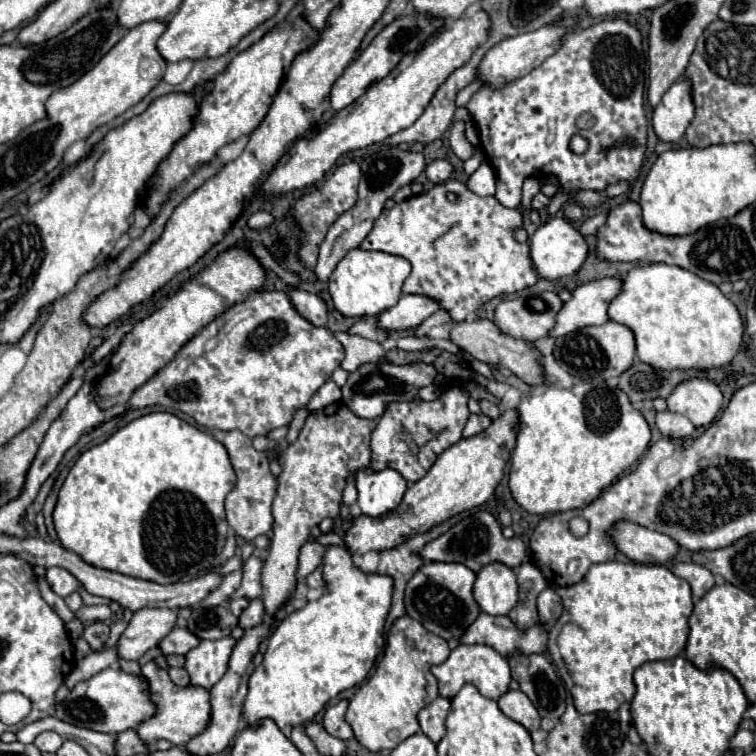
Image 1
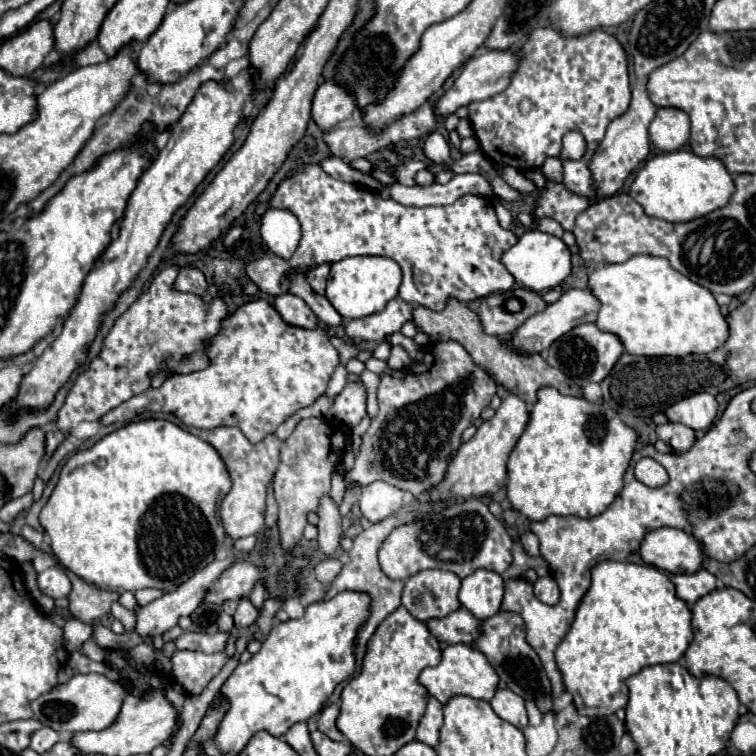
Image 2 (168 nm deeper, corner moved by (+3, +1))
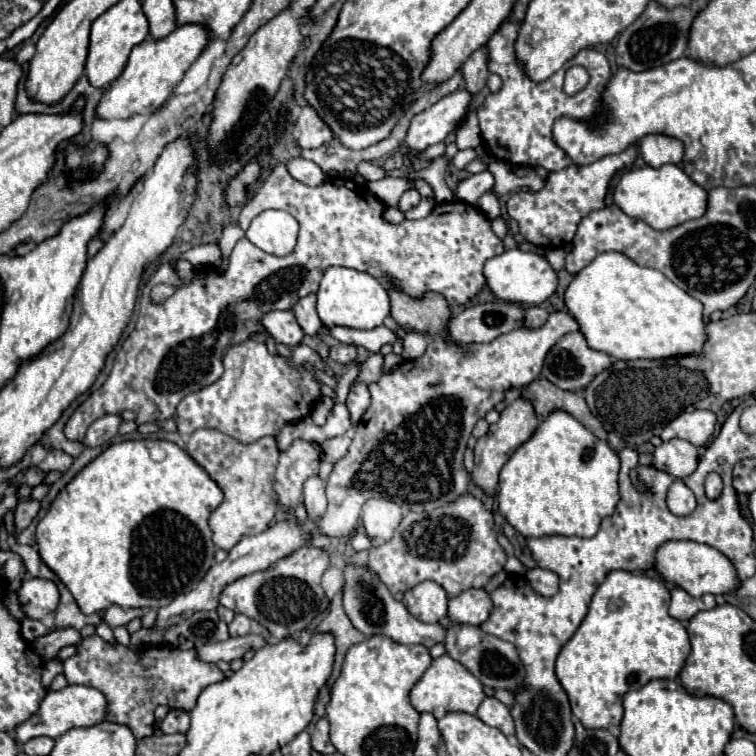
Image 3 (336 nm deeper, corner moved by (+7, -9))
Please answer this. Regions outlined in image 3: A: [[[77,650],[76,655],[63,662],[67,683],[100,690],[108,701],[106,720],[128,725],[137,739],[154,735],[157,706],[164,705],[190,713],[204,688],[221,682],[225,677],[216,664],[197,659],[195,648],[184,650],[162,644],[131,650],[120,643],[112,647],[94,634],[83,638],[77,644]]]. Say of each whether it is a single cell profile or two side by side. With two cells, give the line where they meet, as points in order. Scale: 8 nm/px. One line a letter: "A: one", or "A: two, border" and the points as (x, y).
A: one

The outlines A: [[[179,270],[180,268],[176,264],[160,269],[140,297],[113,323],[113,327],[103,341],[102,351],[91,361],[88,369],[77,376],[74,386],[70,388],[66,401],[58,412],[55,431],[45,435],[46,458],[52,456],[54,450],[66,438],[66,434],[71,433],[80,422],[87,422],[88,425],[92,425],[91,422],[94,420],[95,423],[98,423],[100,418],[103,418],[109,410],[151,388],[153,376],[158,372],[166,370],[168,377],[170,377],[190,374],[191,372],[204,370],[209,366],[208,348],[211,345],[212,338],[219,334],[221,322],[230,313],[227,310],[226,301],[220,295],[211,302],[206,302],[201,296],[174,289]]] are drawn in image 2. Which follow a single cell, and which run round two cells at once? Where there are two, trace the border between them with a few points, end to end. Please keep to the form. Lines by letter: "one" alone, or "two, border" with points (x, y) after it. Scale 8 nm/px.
A: one

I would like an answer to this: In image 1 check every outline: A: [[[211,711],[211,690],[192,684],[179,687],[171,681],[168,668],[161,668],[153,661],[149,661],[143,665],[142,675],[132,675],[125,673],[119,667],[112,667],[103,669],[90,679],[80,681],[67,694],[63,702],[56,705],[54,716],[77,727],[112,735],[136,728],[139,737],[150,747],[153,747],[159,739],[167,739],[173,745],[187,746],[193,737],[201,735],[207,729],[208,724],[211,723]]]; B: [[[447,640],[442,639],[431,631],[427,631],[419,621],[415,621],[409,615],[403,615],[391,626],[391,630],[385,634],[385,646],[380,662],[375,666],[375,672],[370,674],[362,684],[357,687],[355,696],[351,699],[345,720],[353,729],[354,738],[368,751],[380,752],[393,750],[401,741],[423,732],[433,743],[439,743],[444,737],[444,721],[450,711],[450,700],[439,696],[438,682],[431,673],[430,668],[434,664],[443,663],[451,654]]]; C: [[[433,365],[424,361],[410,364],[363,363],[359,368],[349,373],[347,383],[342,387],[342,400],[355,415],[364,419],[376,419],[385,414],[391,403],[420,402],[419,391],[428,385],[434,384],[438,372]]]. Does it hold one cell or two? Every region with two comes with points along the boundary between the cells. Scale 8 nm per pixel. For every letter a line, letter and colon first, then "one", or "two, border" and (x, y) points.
A: two, border (142, 673), (149, 685), (150, 698), (155, 705), (155, 712), (135, 727)
B: two, border (438, 696), (418, 711), (416, 718), (420, 731)
C: one

